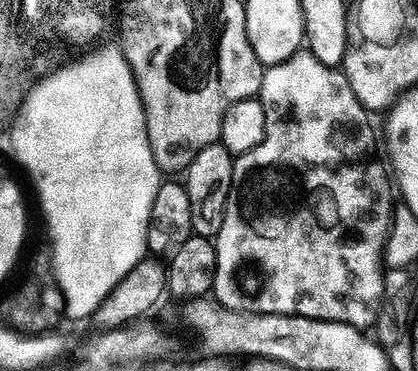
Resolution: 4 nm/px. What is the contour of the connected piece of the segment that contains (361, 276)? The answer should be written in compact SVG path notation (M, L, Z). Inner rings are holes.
M307 50L294 53L281 64L269 64L264 69L262 86L258 93L262 102L262 110L266 110L266 134L254 150L239 153L232 162L232 189L226 198L226 214L222 218L222 230L214 237L216 246L216 273L212 292L216 303L230 310L239 312L261 312L262 314L282 314L283 316L305 316L315 320L342 322L361 330L376 320L376 311L380 308L380 299L384 294L384 243L388 240L388 232L392 229L394 188L390 183L390 172L383 159L376 160L376 140L378 144L378 128L372 125L373 117L368 109L362 107L358 98L354 98L354 90L350 90L350 82L339 67L331 68Z

